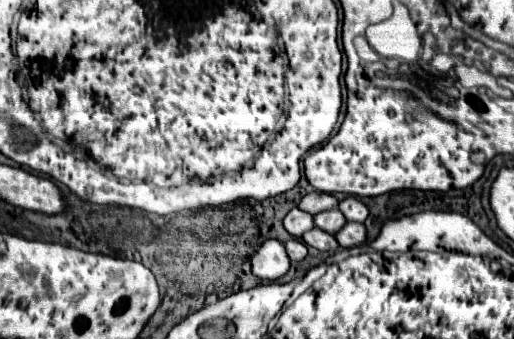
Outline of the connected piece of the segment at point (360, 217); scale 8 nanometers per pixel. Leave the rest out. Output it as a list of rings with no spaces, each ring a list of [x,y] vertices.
[[[348,196],[340,202],[340,210],[346,216],[346,220],[354,220],[354,222],[364,222],[368,218],[368,208],[364,202],[360,202],[354,196]]]

